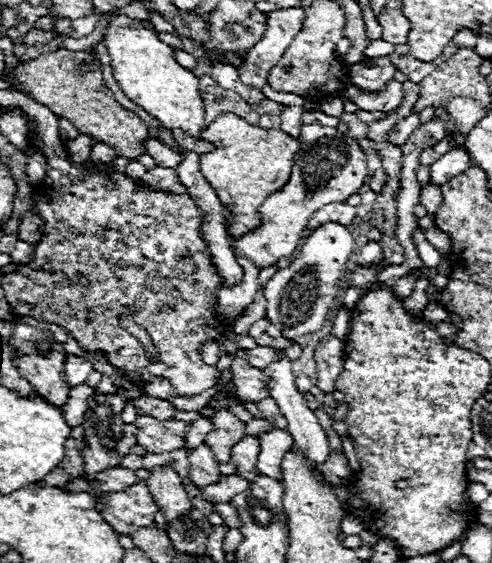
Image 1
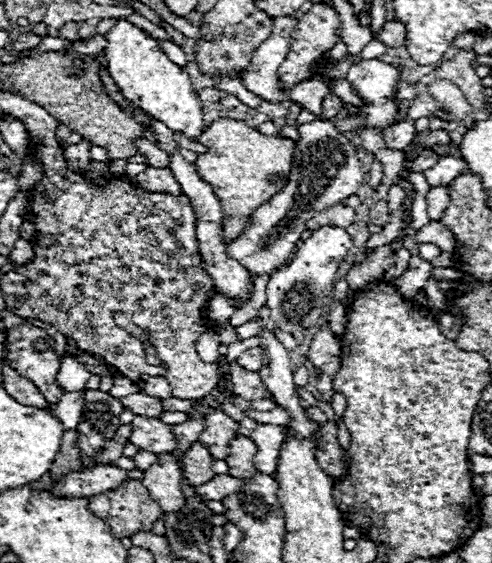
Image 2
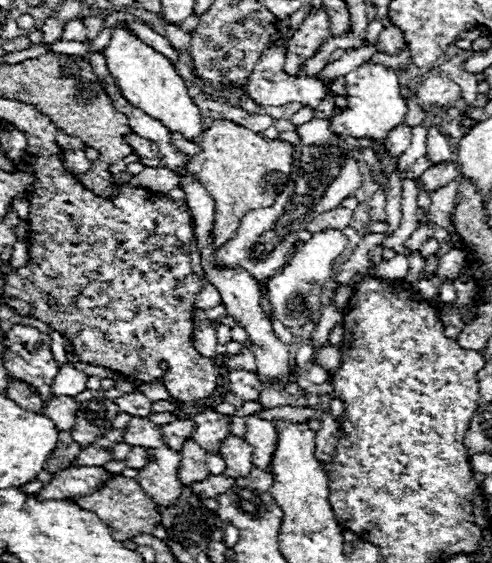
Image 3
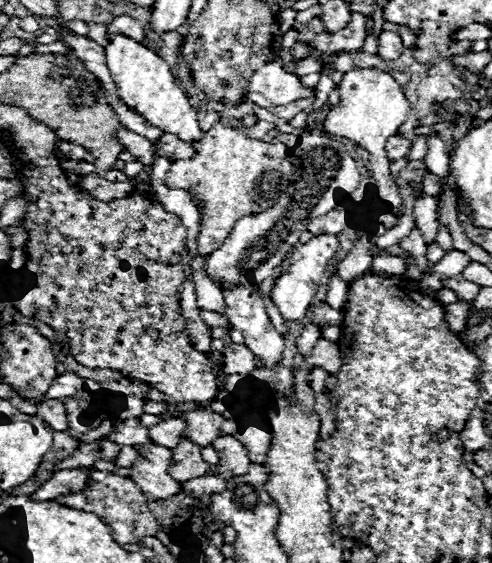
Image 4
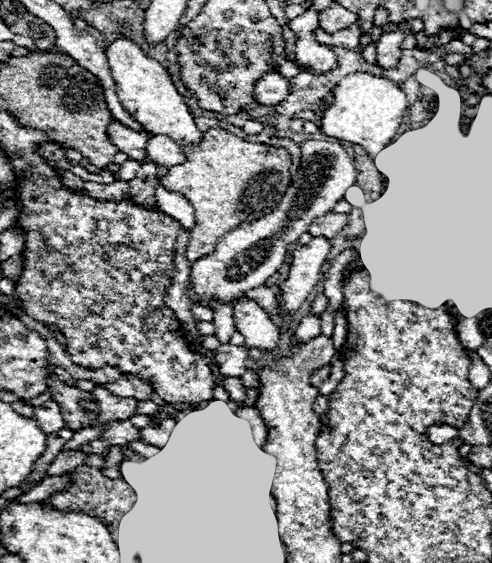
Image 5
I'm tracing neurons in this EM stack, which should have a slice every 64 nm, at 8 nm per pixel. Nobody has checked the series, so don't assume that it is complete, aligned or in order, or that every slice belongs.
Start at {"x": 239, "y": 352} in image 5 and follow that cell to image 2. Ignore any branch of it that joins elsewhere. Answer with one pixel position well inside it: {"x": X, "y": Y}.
{"x": 253, "y": 359}

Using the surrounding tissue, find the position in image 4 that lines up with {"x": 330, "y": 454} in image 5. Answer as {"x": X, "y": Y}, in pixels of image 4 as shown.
{"x": 330, "y": 454}

